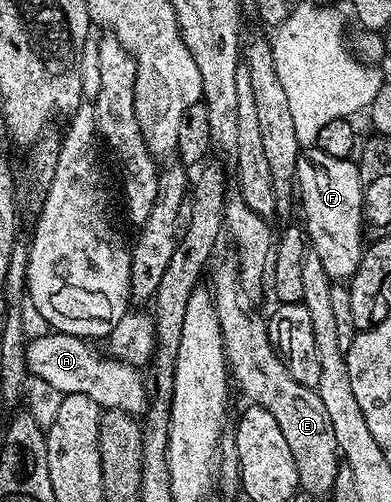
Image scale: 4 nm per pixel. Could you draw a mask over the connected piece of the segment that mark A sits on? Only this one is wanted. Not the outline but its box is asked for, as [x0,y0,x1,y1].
[24,331,148,415]

